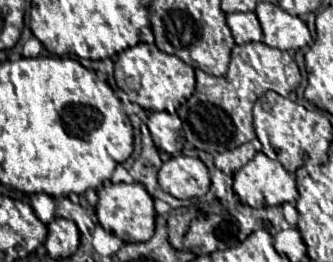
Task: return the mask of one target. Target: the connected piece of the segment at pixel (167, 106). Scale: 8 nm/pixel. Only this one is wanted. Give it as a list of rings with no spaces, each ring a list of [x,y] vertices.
[[[137,44],[119,54],[119,60],[115,64],[115,82],[123,92],[127,92],[129,100],[139,104],[141,108],[173,114],[193,94],[195,72],[177,56],[161,52],[155,44]]]

